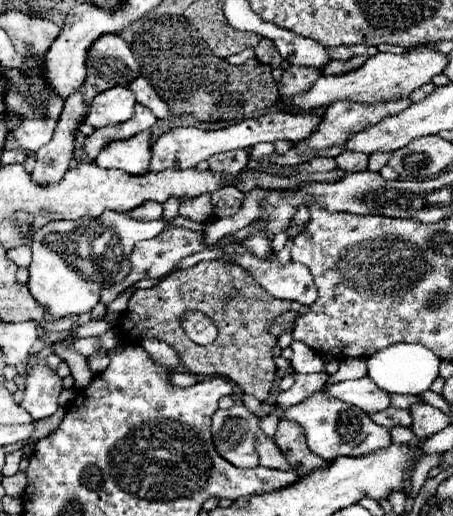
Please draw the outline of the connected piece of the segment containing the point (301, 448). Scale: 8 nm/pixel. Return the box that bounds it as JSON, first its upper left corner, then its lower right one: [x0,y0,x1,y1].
[275,420,329,476]

